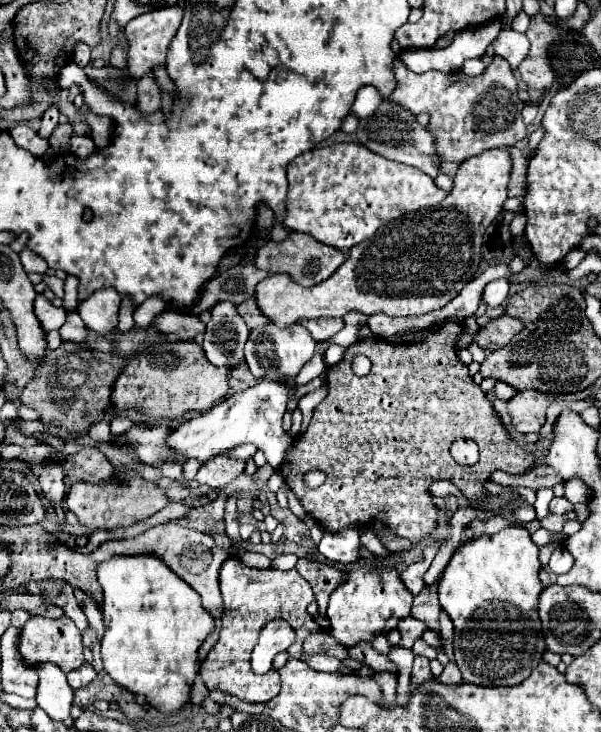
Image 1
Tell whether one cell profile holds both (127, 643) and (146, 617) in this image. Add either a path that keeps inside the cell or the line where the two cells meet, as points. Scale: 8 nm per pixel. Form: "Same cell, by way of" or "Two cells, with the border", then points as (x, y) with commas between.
Same cell, by way of (139, 631)

